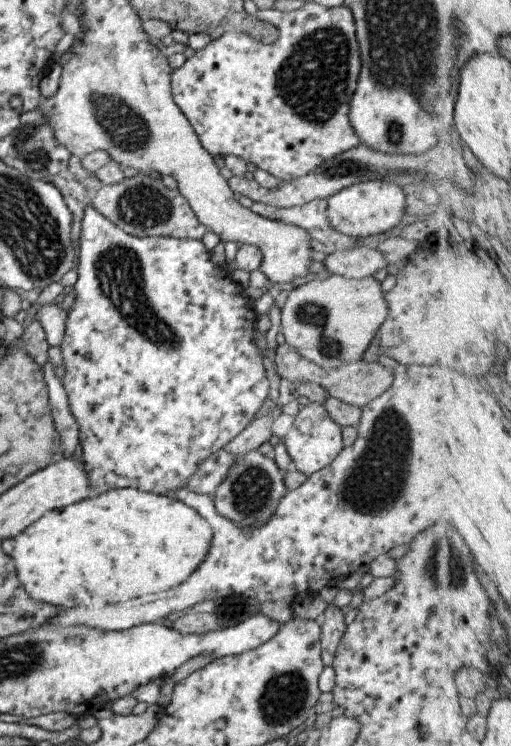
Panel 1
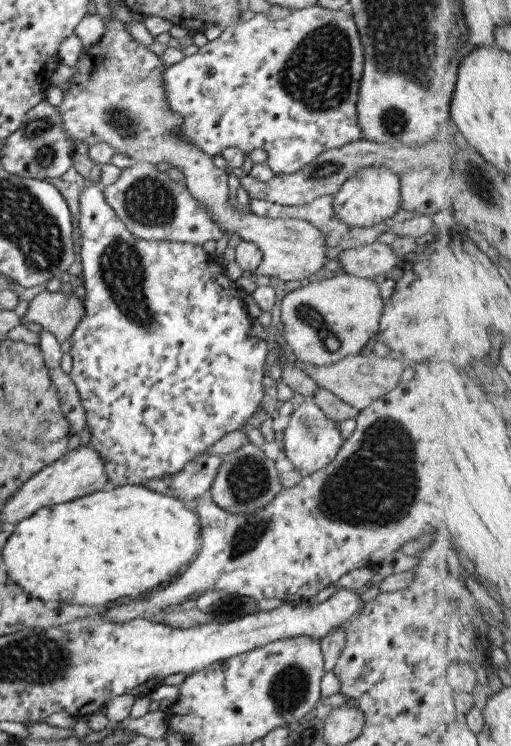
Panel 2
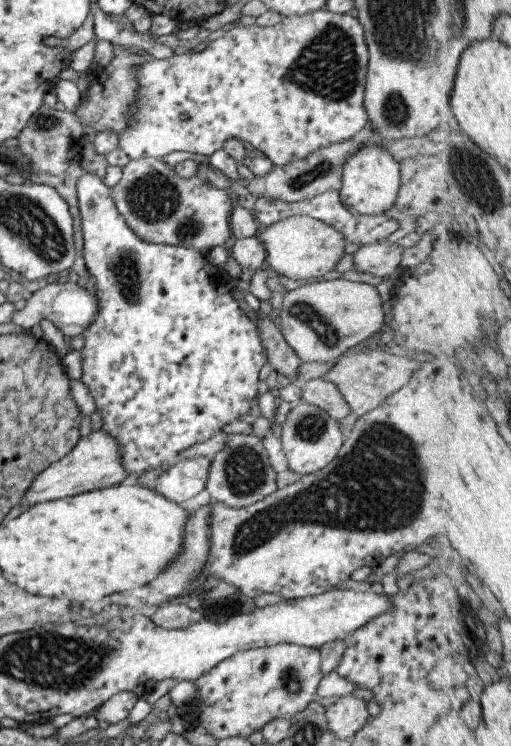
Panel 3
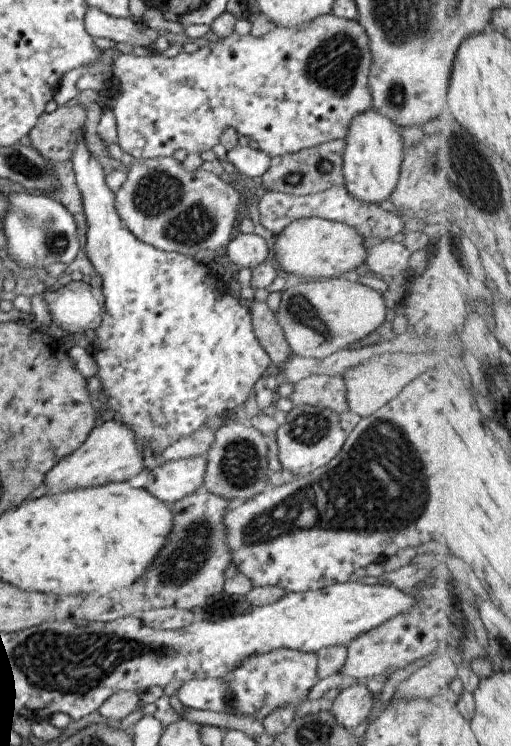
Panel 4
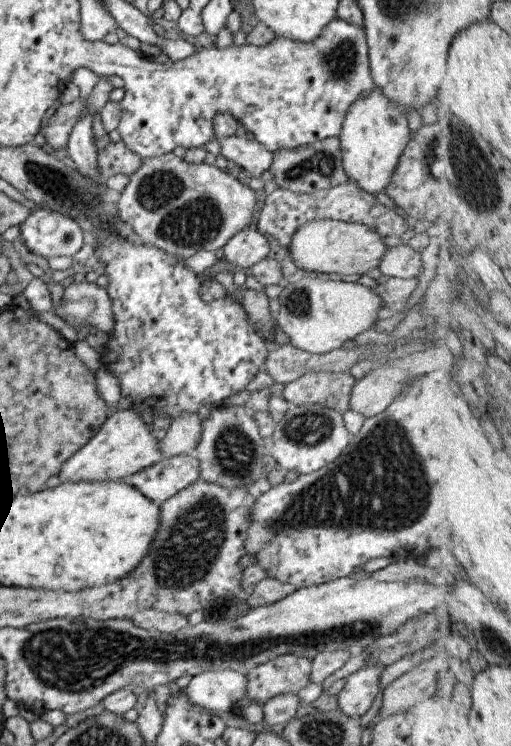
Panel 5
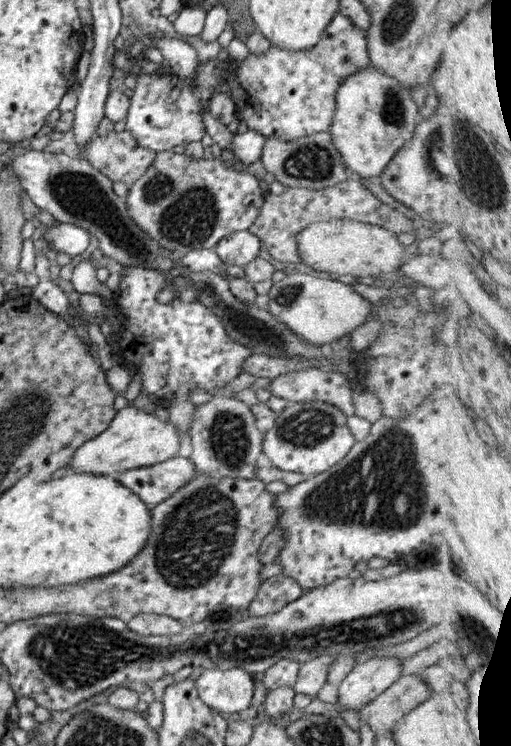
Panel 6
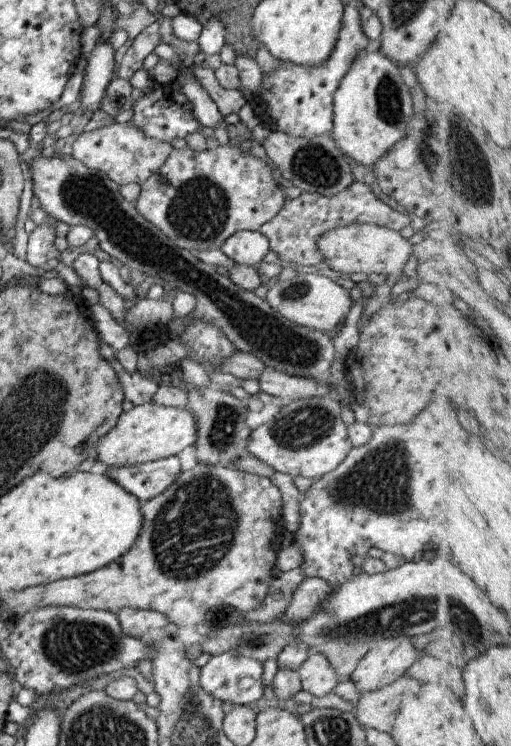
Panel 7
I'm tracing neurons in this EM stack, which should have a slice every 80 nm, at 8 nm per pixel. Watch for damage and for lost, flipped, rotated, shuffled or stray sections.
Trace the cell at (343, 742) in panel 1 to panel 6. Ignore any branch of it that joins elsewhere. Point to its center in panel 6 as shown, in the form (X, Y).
(367, 680)

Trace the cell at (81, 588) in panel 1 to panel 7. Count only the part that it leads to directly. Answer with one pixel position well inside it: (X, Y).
(48, 529)

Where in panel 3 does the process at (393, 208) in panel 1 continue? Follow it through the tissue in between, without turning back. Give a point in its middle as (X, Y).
(371, 179)

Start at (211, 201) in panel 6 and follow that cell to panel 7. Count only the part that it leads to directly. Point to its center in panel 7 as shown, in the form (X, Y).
(197, 199)

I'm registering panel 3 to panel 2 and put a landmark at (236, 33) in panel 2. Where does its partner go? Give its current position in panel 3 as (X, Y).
(236, 33)

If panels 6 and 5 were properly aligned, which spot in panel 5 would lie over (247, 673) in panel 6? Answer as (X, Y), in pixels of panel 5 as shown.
(248, 669)

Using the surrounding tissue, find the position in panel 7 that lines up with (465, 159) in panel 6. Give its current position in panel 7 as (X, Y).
(458, 158)

